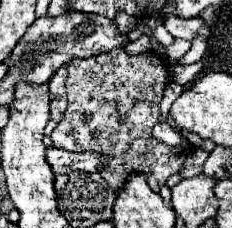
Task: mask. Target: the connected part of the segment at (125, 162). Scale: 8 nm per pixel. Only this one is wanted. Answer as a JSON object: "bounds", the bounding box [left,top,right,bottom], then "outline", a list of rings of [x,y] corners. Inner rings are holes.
{"bounds":[50,48,194,192],"outline":[[[114,48],[112,52],[98,54],[88,60],[72,60],[68,64],[66,80],[68,108],[56,130],[50,134],[52,144],[72,152],[94,150],[106,154],[106,148],[110,148],[114,154],[108,154],[110,162],[100,174],[108,180],[112,190],[118,192],[128,174],[140,172],[146,176],[152,190],[158,192],[172,174],[182,170],[184,160],[194,150],[190,142],[184,142],[180,148],[172,148],[172,154],[164,154],[164,144],[154,140],[150,134],[152,126],[160,118],[158,104],[168,82],[170,76],[166,62],[154,52],[130,56],[122,48]]]}

